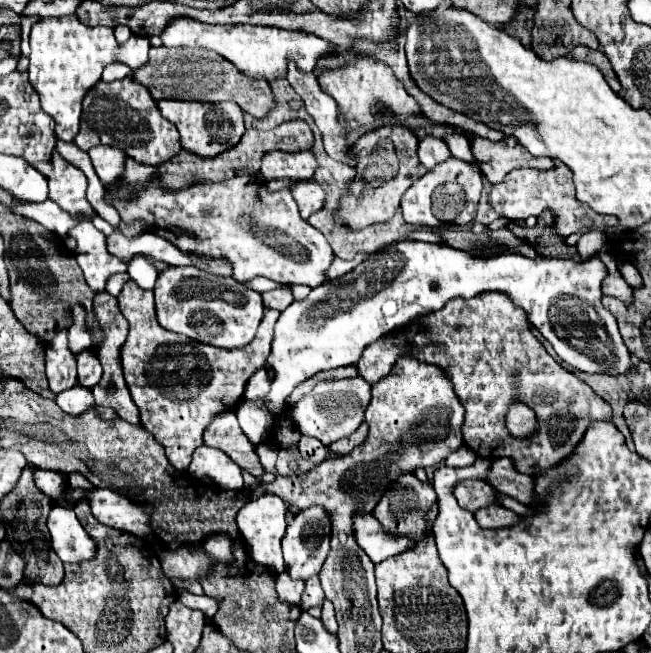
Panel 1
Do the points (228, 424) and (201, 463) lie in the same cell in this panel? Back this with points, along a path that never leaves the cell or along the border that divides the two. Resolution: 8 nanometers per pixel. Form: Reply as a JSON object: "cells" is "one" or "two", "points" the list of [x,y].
{"cells":"two","points":[[205,445],[212,448],[217,448],[219,451],[222,451],[224,452],[224,454],[227,454],[229,456],[229,459],[232,459],[242,470]]}

